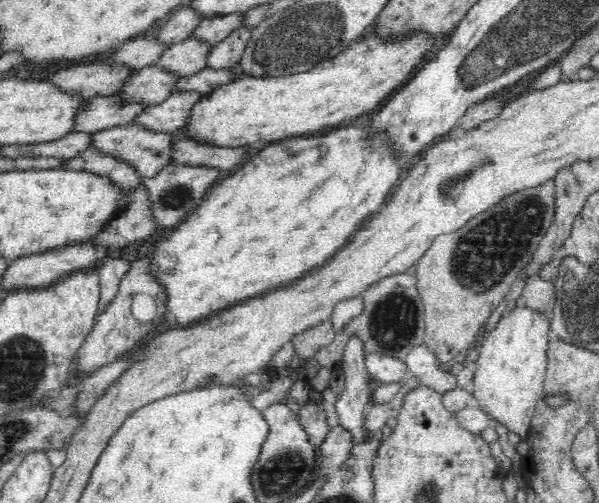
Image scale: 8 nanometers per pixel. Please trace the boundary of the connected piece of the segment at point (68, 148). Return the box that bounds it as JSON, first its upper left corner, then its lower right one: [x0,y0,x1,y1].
[35,131,94,162]

